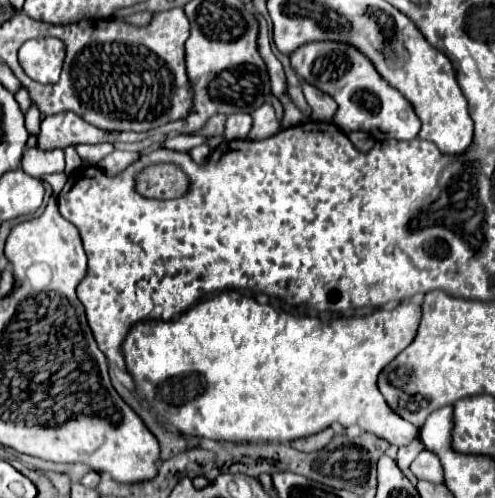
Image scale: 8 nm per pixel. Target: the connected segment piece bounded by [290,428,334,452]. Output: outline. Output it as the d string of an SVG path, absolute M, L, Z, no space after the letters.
M328 428L328 430L322 430L320 434L312 434L308 438L298 438L298 440L292 440L290 446L296 448L296 450L302 450L302 452L316 452L316 450L322 450L330 438L334 436L334 430Z

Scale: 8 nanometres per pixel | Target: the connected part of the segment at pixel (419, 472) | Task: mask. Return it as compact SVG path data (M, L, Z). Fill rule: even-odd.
M422 450L416 460L410 464L410 470L414 472L416 478L420 480L430 480L430 482L444 482L444 474L442 474L442 466L440 460L436 458L436 454L432 454L430 450Z

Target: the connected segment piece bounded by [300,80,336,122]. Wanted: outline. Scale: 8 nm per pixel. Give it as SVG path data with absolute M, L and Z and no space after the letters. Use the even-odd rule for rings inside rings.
M300 80L300 84L302 84L302 90L304 90L304 96L306 96L308 104L312 106L310 120L330 122L334 112L336 112L336 102L330 96L326 96L324 92L316 90L316 86L312 86L312 84L304 82L304 80Z

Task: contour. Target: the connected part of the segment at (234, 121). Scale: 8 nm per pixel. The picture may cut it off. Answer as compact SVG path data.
M234 114L228 116L224 134L228 140L238 140L238 138L246 138L250 128L252 128L252 118L248 114Z

